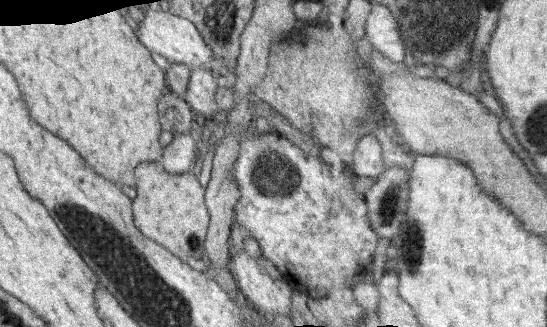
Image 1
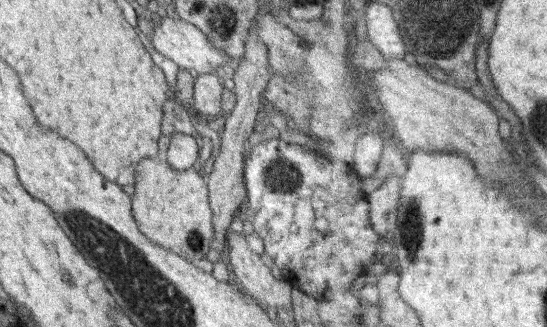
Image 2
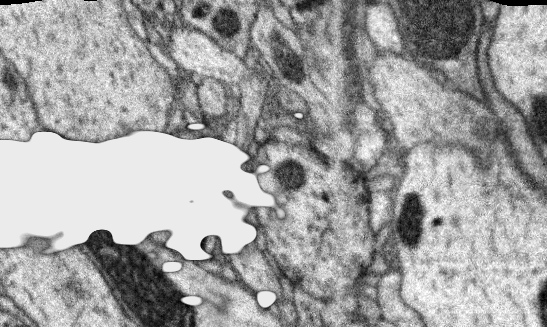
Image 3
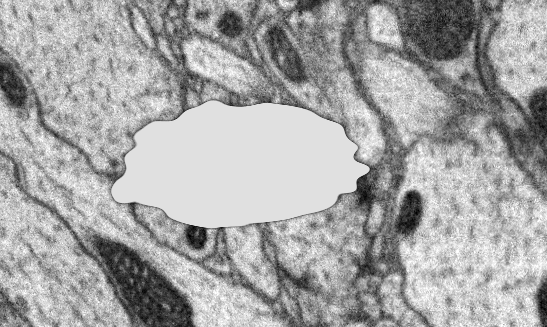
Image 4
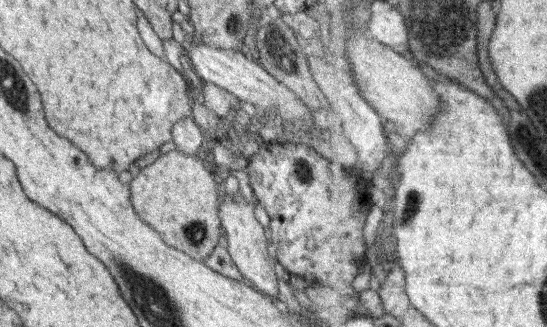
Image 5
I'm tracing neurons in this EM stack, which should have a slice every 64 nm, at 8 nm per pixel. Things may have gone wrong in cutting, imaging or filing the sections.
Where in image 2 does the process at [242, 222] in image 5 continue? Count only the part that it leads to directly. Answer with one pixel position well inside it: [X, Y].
[255, 277]

